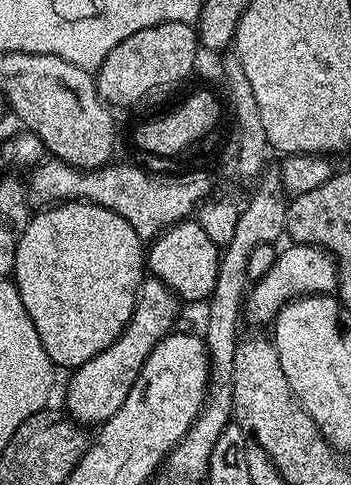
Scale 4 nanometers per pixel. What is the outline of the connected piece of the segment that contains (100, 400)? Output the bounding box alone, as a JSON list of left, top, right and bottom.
[64,280,180,427]

